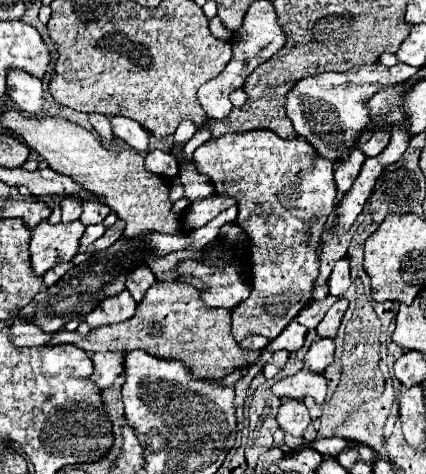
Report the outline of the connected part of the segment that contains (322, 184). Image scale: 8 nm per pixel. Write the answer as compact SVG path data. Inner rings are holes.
M246 131L236 135L224 135L200 145L192 157L196 171L210 179L216 195L234 197L238 201L236 223L244 229L250 241L250 269L252 289L250 297L232 309L232 335L240 343L248 335L264 335L274 339L284 327L304 309L310 299L312 283L318 277L318 255L316 247L304 247L304 235L310 229L320 239L326 217L336 205L336 183L334 183L334 161L320 157L316 149L298 137L282 139L272 131Z

